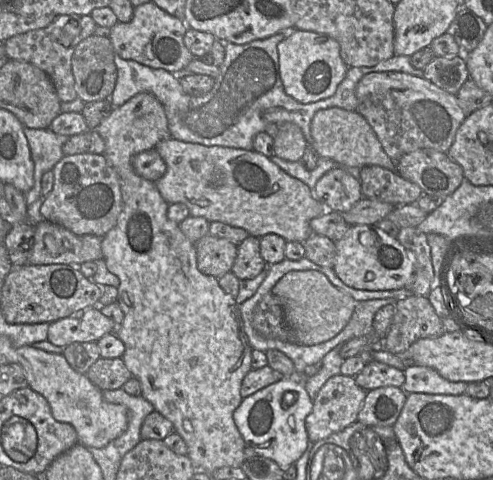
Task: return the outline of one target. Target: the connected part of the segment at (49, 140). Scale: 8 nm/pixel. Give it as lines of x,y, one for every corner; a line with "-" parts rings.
24,127
24,133
34,164
33,186
24,194
26,204
31,204
40,197
43,174
51,171
64,157
62,147
70,136
56,134
49,127
39,129

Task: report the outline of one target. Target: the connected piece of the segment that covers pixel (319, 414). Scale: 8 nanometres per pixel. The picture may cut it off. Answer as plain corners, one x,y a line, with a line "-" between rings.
337,374
329,378
313,401
311,413
306,418
306,430
310,443
316,443
344,430
358,421
358,414
368,391
361,388
355,377

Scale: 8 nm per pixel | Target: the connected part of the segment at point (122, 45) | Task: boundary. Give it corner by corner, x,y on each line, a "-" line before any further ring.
153,1
136,6
131,21
128,23
118,21
110,29
109,38
114,51
125,60
134,60
151,68
179,74
194,58
184,43
188,30
186,23
182,19
168,14

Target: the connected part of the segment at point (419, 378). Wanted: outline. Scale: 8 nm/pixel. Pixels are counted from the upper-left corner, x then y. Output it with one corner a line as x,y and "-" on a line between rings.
412,364
404,370
405,383
402,389
407,393
441,395
462,395
467,382
452,382
443,378
436,370
427,366

